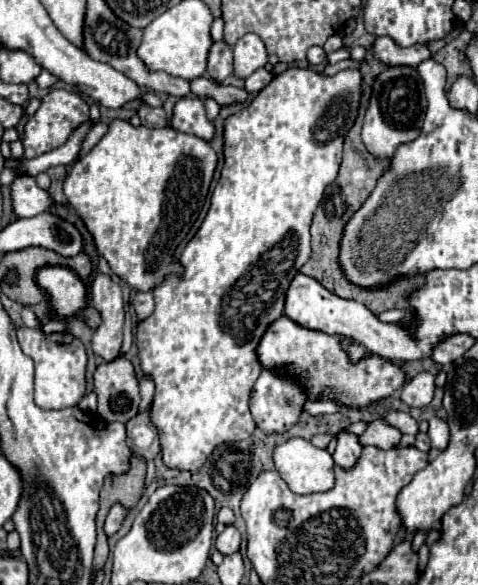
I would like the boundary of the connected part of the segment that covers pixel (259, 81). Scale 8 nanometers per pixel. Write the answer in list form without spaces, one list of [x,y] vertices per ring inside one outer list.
[[[261,68],[261,70],[253,72],[253,74],[245,80],[245,90],[251,92],[251,94],[255,94],[255,92],[263,90],[263,88],[271,82],[271,78],[273,78],[273,74],[269,74],[265,68]]]

